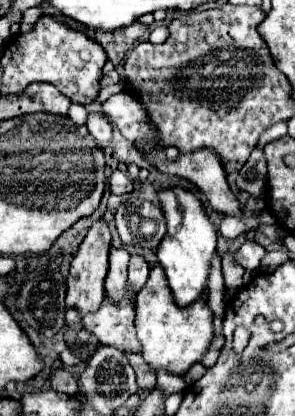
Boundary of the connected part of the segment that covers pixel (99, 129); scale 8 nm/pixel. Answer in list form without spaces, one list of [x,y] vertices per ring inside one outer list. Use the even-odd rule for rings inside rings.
[[[88,112],[86,126],[88,126],[90,134],[98,140],[98,144],[110,142],[110,138],[112,138],[112,126],[110,126],[110,120],[102,112]]]

